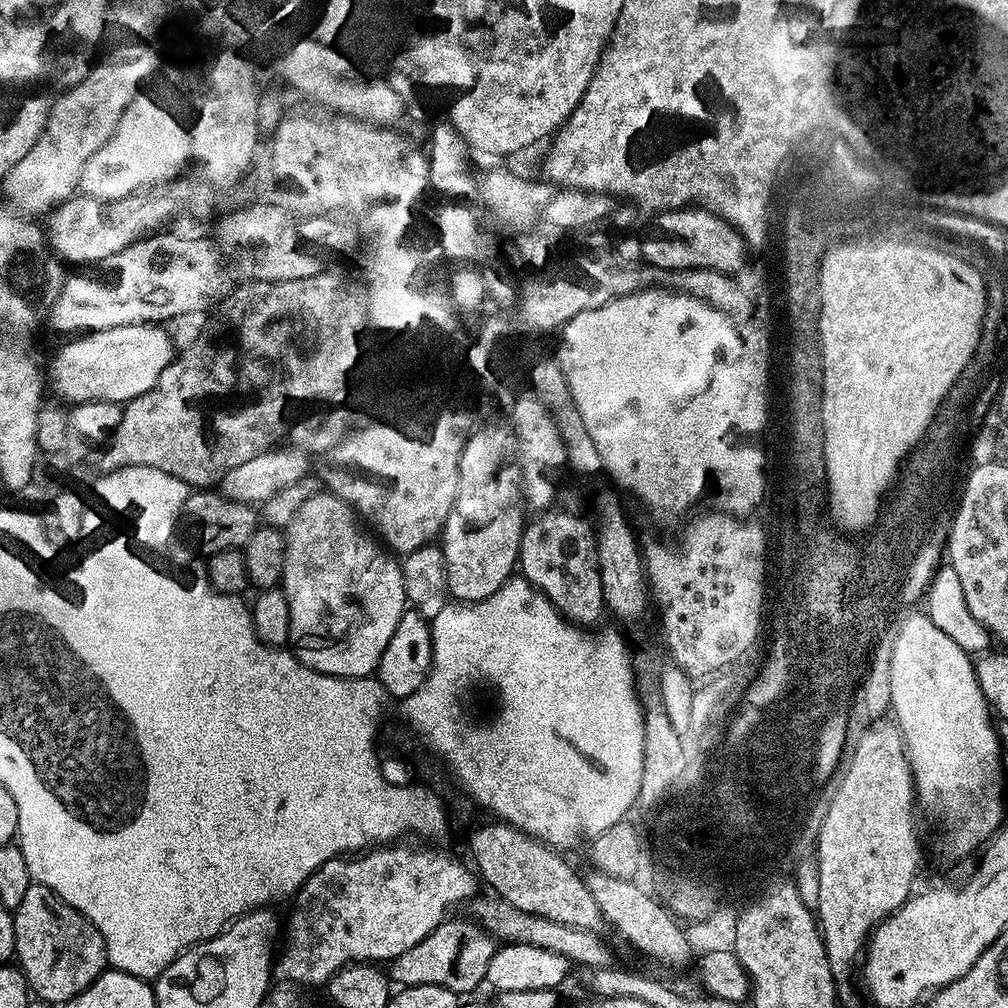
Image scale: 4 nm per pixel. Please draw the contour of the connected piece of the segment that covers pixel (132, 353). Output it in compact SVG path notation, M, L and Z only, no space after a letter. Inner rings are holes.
M156 324L114 326L97 332L77 335L64 344L46 372L50 392L57 401L68 406L105 400L118 405L146 394L158 382L162 370L172 363L172 340Z

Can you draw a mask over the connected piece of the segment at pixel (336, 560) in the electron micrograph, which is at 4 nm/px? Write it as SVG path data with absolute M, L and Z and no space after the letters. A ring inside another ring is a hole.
M322 490L317 496L311 496L310 498L306 498L306 502L302 502L302 506L294 514L294 518L288 523L288 527L284 532L284 579L282 581L282 587L286 594L286 602L290 608L290 634L288 635L288 644L294 649L294 655L297 660L302 661L306 667L312 668L316 672L321 672L327 676L347 676L349 678L371 677L375 673L378 665L380 665L382 650L386 650L386 642L390 642L390 638L394 635L394 626L398 626L398 622L406 610L400 560L395 555L385 551L357 523L357 520L358 517L352 505L346 503L344 500L340 500L337 496L332 495L331 492Z

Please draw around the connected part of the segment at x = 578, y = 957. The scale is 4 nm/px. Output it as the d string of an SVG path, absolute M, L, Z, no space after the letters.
M477 895L471 901L470 916L481 928L488 931L493 940L504 944L540 946L542 950L550 950L550 954L562 954L562 958L566 958L573 965L585 968L607 968L613 963L607 946L596 937L595 931L550 922L548 918L526 914L522 910L518 910L518 906L510 906L510 902L506 902L501 896L487 895Z

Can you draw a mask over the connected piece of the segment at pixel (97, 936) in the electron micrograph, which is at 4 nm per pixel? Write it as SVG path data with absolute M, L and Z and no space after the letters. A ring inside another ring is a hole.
M33 883L26 890L26 898L22 898L22 906L12 912L14 934L16 935L15 959L24 973L25 981L31 995L48 1004L63 1006L67 1000L73 1000L82 990L86 990L109 967L108 951L104 945L102 934L78 910L74 910L60 896L38 883Z

